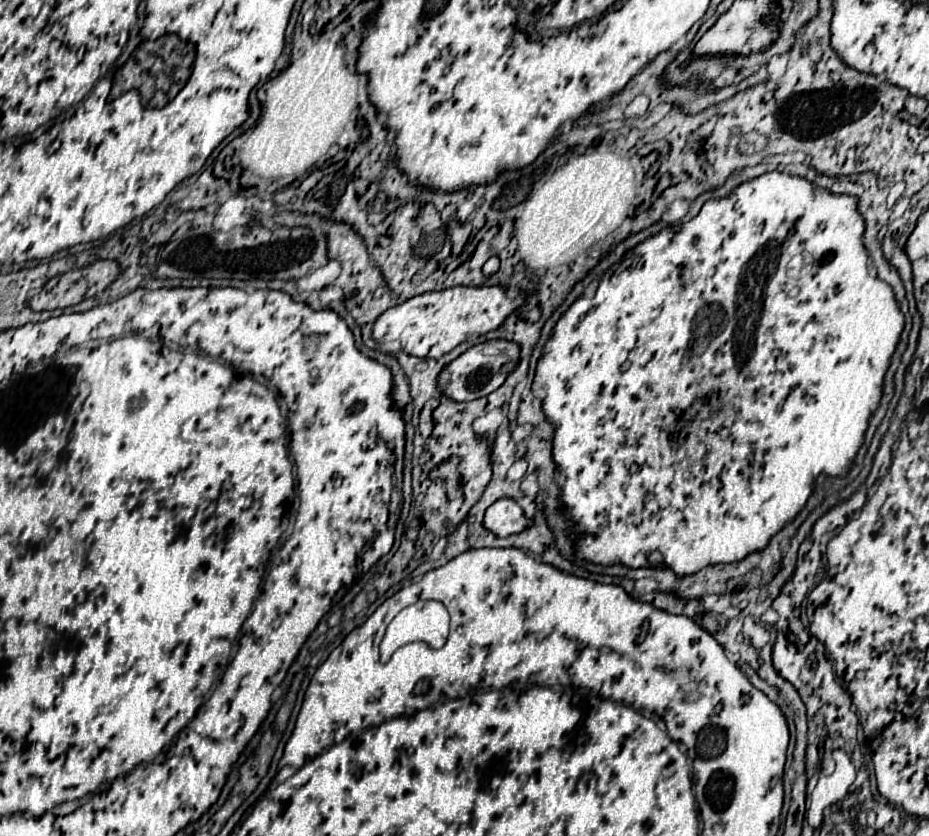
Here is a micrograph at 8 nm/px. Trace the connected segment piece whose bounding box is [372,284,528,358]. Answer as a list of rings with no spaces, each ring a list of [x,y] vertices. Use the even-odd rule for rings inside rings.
[[[452,286],[440,292],[426,292],[386,310],[374,324],[374,340],[384,344],[400,340],[402,350],[420,358],[440,358],[466,342],[470,336],[482,336],[498,330],[506,316],[518,310],[526,302],[528,292],[518,292],[514,300],[508,300],[504,286]]]

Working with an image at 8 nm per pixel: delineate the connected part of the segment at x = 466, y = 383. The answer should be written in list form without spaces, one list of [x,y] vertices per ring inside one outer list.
[[[486,340],[482,344],[468,348],[462,356],[450,362],[440,374],[438,384],[446,396],[458,402],[476,400],[500,388],[508,378],[508,374],[518,366],[518,360],[520,360],[520,348],[512,340]]]

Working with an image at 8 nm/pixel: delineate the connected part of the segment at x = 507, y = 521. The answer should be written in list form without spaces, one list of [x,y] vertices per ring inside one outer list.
[[[502,498],[494,502],[484,516],[484,526],[492,530],[496,536],[510,536],[510,534],[520,534],[522,530],[530,528],[534,520],[526,518],[522,514],[522,508],[516,500],[512,498]]]

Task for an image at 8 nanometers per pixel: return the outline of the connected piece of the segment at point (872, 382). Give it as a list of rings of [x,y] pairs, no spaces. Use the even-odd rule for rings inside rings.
[[[770,172],[740,184],[726,198],[708,200],[700,214],[680,228],[664,228],[658,236],[638,244],[622,258],[622,262],[614,264],[602,276],[592,298],[582,296],[566,310],[546,344],[542,360],[538,362],[532,390],[540,392],[540,386],[546,390],[544,414],[554,424],[552,454],[566,478],[562,484],[562,500],[566,504],[566,512],[576,520],[576,532],[588,534],[576,542],[576,554],[580,558],[596,564],[622,562],[630,568],[642,568],[648,566],[648,556],[658,550],[664,556],[664,566],[672,568],[678,576],[694,574],[716,562],[736,562],[754,550],[762,550],[770,536],[794,520],[812,494],[812,482],[818,474],[844,476],[848,472],[856,450],[862,444],[870,414],[876,410],[882,396],[884,370],[904,328],[904,316],[894,300],[892,288],[866,270],[868,252],[862,246],[862,232],[864,220],[856,210],[854,196],[834,196],[826,190],[816,192],[808,180]],[[796,254],[808,254],[808,270],[800,270],[800,274],[790,268]],[[694,316],[702,316],[702,320],[692,324]],[[698,332],[708,332],[708,336],[710,332],[716,332],[702,356],[696,356]],[[624,362],[630,362],[626,370],[622,370]],[[696,400],[706,400],[710,410],[704,420],[696,418],[688,424],[682,420],[682,414]],[[676,434],[680,440],[670,442],[668,436]]]

